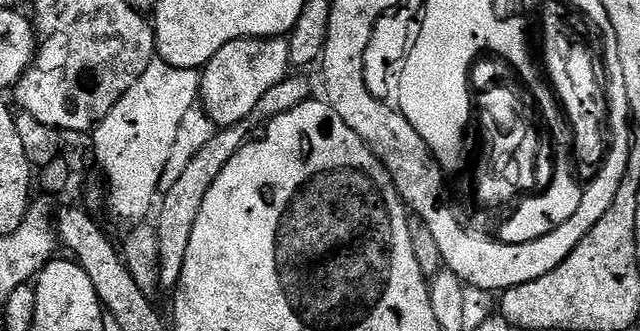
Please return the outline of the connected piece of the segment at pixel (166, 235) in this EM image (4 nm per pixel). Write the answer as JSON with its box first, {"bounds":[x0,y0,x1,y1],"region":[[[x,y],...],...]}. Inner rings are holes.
{"bounds":[153,78,312,289],"region":[[[288,78],[282,80],[273,90],[269,90],[261,97],[261,102],[253,106],[253,114],[249,114],[239,124],[234,124],[228,128],[219,128],[215,137],[203,147],[197,158],[185,166],[185,171],[181,173],[181,178],[173,182],[162,193],[159,204],[159,221],[153,224],[157,242],[159,243],[159,286],[160,289],[174,289],[181,278],[181,270],[185,264],[185,250],[189,250],[189,238],[193,234],[193,222],[197,222],[197,214],[201,210],[201,202],[205,202],[205,194],[209,194],[209,186],[217,182],[217,174],[241,150],[249,143],[247,132],[258,133],[264,126],[270,124],[273,118],[293,110],[293,106],[301,106],[306,100],[312,99],[311,84],[307,80],[294,80]]]}

